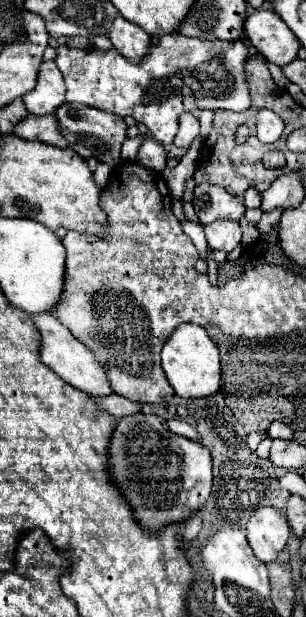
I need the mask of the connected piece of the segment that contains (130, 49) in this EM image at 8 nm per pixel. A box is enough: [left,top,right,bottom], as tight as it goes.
[109,16,151,64]

